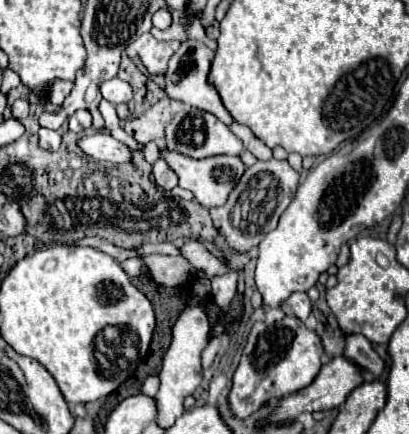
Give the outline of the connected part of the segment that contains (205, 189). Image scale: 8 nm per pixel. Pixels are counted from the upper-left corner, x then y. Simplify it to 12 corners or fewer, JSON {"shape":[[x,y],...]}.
{"shape":[[235,156],[161,158],[201,206],[221,206],[245,172]]}

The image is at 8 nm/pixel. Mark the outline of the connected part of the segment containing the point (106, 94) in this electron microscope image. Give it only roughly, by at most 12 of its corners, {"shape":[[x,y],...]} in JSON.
{"shape":[[121,78],[101,86],[101,94],[111,104],[129,102],[133,88]]}

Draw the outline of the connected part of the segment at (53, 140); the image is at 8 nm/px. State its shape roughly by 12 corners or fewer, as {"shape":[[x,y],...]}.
{"shape":[[39,130],[43,150],[59,150],[61,134],[55,130]]}

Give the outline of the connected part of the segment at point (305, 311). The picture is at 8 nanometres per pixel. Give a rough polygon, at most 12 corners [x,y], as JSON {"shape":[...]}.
{"shape":[[295,292],[283,302],[287,316],[307,320],[311,300],[305,292]]}

